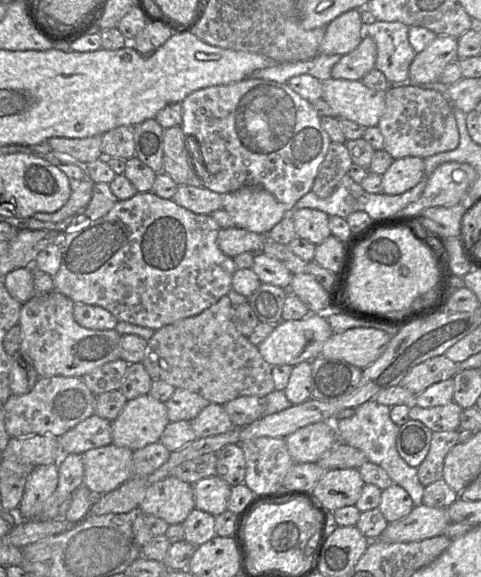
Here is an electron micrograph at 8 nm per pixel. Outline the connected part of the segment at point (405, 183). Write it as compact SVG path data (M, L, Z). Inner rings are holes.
M406 156L394 159L382 177L382 193L402 194L416 186L424 174L424 159Z

